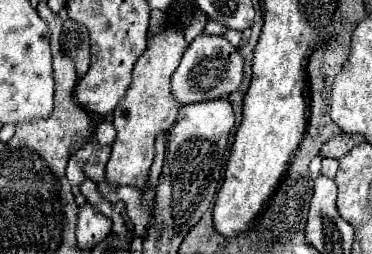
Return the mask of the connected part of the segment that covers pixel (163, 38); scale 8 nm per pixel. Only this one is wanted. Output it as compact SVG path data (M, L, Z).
M166 26L162 28L162 32L148 38L148 48L134 66L130 90L114 110L114 126L118 136L112 144L112 154L106 164L106 180L110 184L146 184L154 158L154 140L162 130L168 130L174 124L174 118L180 108L180 104L170 94L170 78L178 68L186 46L188 44L184 40L184 32L176 30L174 26Z

